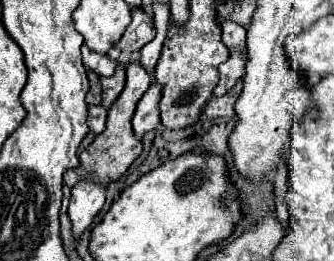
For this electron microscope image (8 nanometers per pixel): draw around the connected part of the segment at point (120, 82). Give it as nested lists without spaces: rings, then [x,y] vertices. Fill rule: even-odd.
[[[118,65],[112,77],[100,77],[100,81],[102,81],[102,105],[110,107],[124,89],[124,83],[126,83],[124,65]]]

